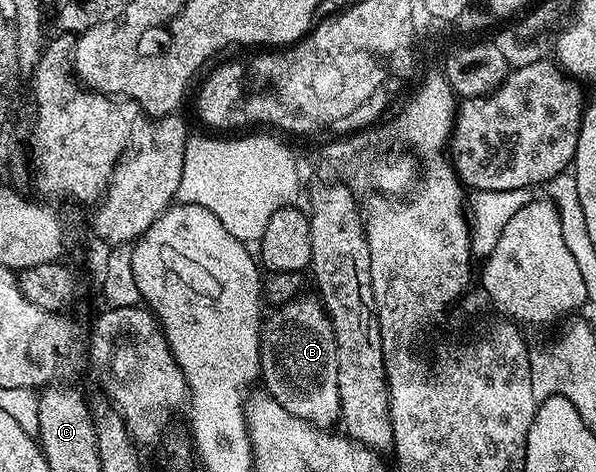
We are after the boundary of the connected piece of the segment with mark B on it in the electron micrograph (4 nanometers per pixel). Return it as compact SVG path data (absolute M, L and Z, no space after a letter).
M294 299L265 316L258 349L262 358L260 379L266 382L265 394L271 395L286 414L313 423L319 429L330 429L339 422L342 409L336 361L338 346L325 306L314 299Z

